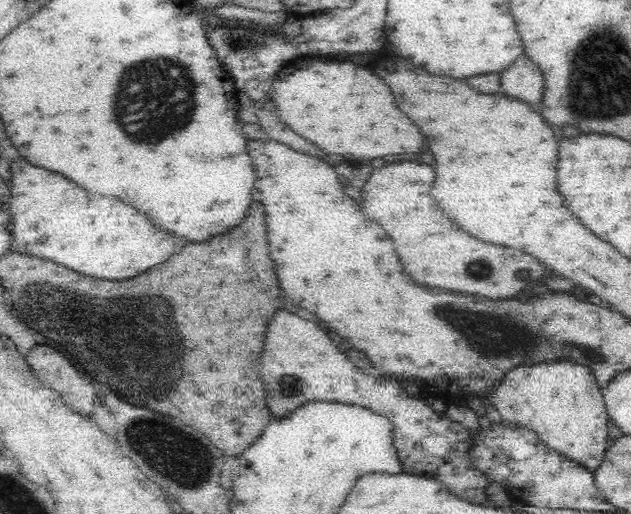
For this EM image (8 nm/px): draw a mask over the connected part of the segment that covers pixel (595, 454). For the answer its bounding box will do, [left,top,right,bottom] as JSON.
[485,361,611,472]

